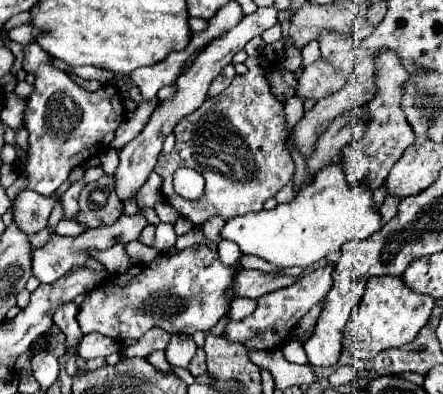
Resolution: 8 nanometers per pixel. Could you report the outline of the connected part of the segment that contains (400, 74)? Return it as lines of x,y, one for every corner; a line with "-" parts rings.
382,52
380,56
376,56
376,96
368,104
368,112
370,112
368,132
342,150
346,160
346,178
352,186
358,186
362,180
368,180
368,186
376,190
388,176
390,168
400,160
402,152
414,142
412,126
408,124
404,110
400,108
406,80
408,80
408,72
404,64
400,64
396,52

